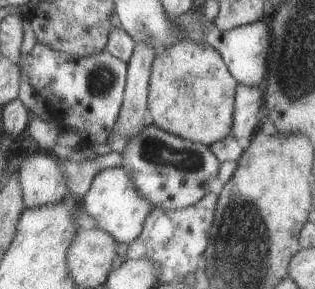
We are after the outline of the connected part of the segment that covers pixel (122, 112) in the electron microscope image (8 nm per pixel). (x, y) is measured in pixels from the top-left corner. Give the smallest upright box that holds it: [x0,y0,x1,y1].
[107,43,154,152]

